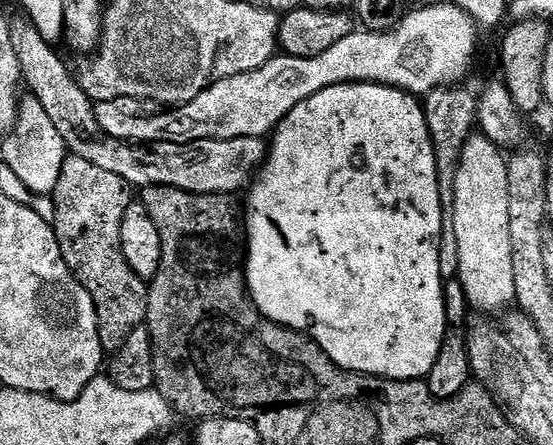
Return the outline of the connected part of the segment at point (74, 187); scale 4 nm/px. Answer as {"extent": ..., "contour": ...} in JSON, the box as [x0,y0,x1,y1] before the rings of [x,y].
{"extent":[52,155,148,347],"contour":[[[73,155],[67,156],[64,167],[60,171],[60,183],[56,185],[52,194],[54,200],[54,217],[52,224],[54,234],[58,237],[60,251],[68,263],[68,267],[87,291],[92,295],[96,315],[98,316],[98,330],[100,343],[103,347],[117,347],[132,335],[132,331],[143,328],[146,312],[148,311],[147,282],[142,281],[128,267],[120,247],[120,223],[124,219],[124,211],[132,200],[131,186],[126,184],[120,175],[112,175],[112,171],[103,171],[96,167],[96,163],[88,163],[88,159],[80,159]]]}

